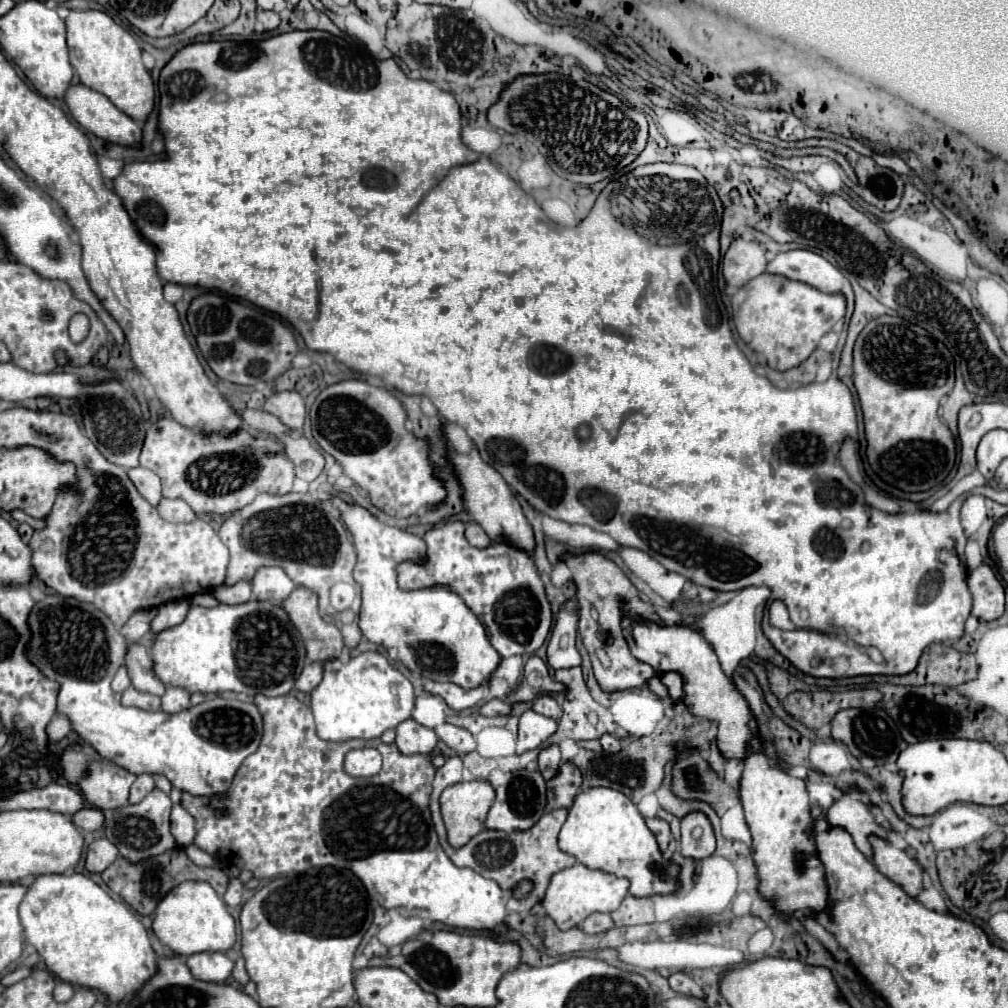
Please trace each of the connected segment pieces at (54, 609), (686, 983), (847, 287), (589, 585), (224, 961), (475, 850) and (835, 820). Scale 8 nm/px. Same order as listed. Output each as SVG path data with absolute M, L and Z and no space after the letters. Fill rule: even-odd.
M55 593L47 595L33 605L29 629L31 639L25 651L29 661L47 679L61 685L57 713L67 715L73 731L101 757L113 759L119 767L135 775L165 775L171 785L191 795L217 795L229 789L243 759L257 751L263 721L249 701L215 697L175 715L123 707L111 691L111 679L125 659L127 641L93 603L57 597Z
M679 971L679 973L669 975L667 979L669 979L671 989L673 989L673 991L677 991L677 993L681 993L681 995L695 995L695 997L703 997L703 989L701 989L701 985L697 983L699 979L695 979L693 975Z
M791 249L791 251L775 255L767 263L767 271L813 285L827 293L843 293L847 297L847 319L851 317L853 313L851 283L825 257L807 249Z
M583 553L583 555L567 555L565 565L573 573L573 581L577 585L577 601L581 607L581 621L579 621L579 635L583 645L589 653L595 679L605 693L625 691L635 687L645 687L651 677L655 677L655 669L647 663L635 659L629 651L629 645L623 637L621 621L625 617L655 621L657 625L665 625L663 619L657 615L653 605L645 603L635 589L635 585L625 577L625 573L601 553ZM599 653L607 655L607 665L599 659Z
M195 953L187 957L187 967L195 979L223 983L233 971L233 961L225 953Z
M453 755L447 759L447 763L437 769L435 773L435 779L433 779L433 793L431 793L431 813L433 813L433 823L435 823L435 829L437 829L437 835L439 835L439 843L443 847L443 851L449 855L449 859L457 865L457 867L469 867L473 871L477 871L479 875L483 875L485 879L493 879L501 889L511 889L515 887L521 879L533 879L535 883L535 889L533 893L519 901L519 899L511 899L507 903L507 911L531 911L533 905L541 903L543 897L545 897L545 891L547 891L547 885L549 885L549 879L553 877L553 873L561 871L561 869L567 869L567 867L573 867L577 863L577 859L573 855L567 855L563 853L559 847L557 847L557 835L559 835L559 829L561 825L565 823L567 819L567 809L557 809L557 811L551 811L551 813L545 813L529 831L513 831L513 833L503 833L503 831L489 831L489 829L483 829L479 835L475 835L465 847L461 849L453 849L449 843L447 843L447 837L445 837L445 827L441 825L441 813L439 813L439 795L445 787L453 785L453 783L459 783L461 781L461 769L463 769L463 763L461 763L461 757Z
M855 789L847 791L843 799L835 801L827 809L827 821L831 825L843 827L867 859L871 859L873 853L869 845L869 835L879 835L885 839L885 827L875 823L875 817L869 811L869 803L865 801L865 793Z

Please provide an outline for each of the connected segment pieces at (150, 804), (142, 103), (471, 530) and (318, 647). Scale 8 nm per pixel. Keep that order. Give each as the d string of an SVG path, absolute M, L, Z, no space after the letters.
M153 789L141 803L125 805L113 811L105 811L105 837L117 845L119 853L137 863L141 859L149 859L153 855L161 855L169 849L175 849L177 843L169 831L169 813L171 813L171 799L161 789Z
M97 9L69 11L67 19L67 47L71 67L77 71L83 85L103 93L115 107L137 121L145 121L153 109L153 81L141 63L141 47L131 33L117 25L107 13Z
M467 523L467 527L465 527L465 537L467 537L467 541L469 541L473 547L477 547L477 549L489 547L489 543L491 543L491 539L487 537L487 533L485 533L477 523Z
M297 587L285 601L283 609L301 633L309 661L325 663L343 651L343 637L335 625L321 619L317 611L317 595L305 587Z

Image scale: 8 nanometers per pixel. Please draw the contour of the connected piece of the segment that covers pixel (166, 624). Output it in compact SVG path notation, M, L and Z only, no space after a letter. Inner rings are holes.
M177 599L177 601L161 605L159 607L159 615L151 623L153 633L159 633L163 629L169 629L169 627L181 623L185 619L187 611L189 611L189 601L187 599Z

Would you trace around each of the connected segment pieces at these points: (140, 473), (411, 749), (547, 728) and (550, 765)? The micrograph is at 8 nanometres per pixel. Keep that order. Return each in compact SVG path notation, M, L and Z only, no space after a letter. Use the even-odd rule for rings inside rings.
M135 467L135 469L129 469L129 479L133 481L133 485L139 489L139 493L151 505L159 503L159 499L161 499L161 481L153 471L149 471L145 467Z
M407 719L405 723L397 725L395 745L399 747L399 751L403 755L413 755L413 753L429 755L435 749L435 743L437 743L435 731L427 729L427 727L421 727L413 719Z
M527 709L519 717L519 735L517 735L517 753L525 753L531 749L537 749L549 735L557 731L557 721L549 719L545 715L535 713L533 709Z
M549 745L545 747L541 753L539 753L539 771L545 779L551 779L557 775L557 769L559 769L559 763L561 763L561 753L559 753L559 747L557 745Z

